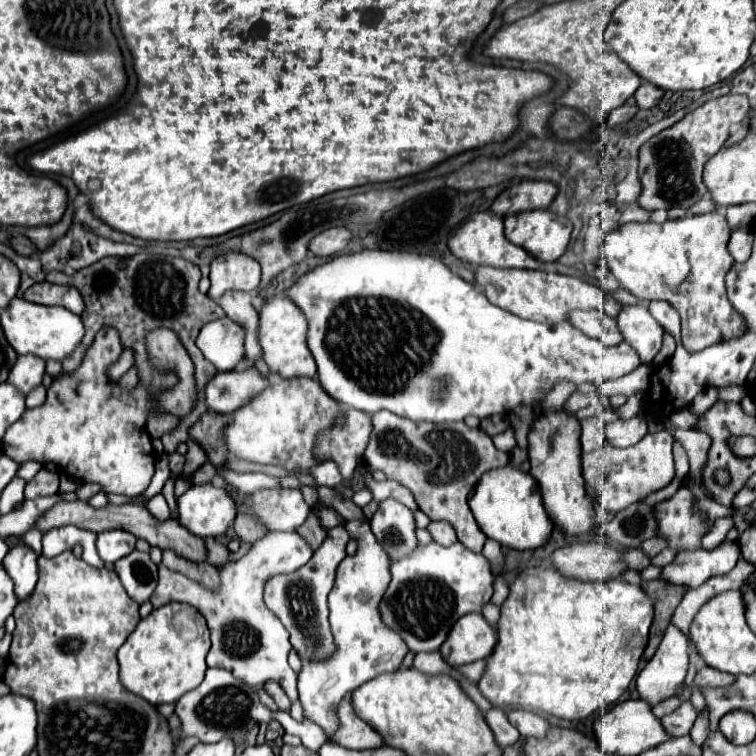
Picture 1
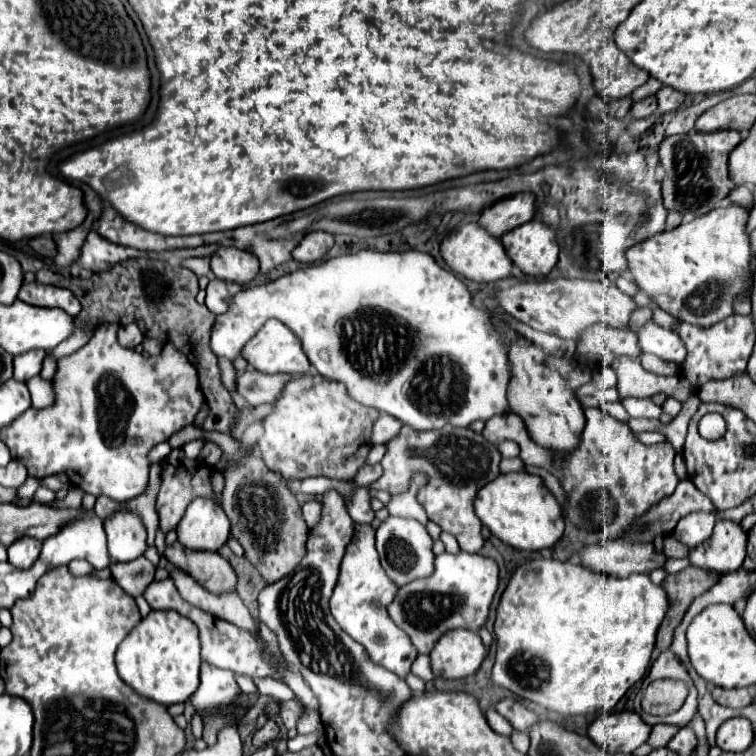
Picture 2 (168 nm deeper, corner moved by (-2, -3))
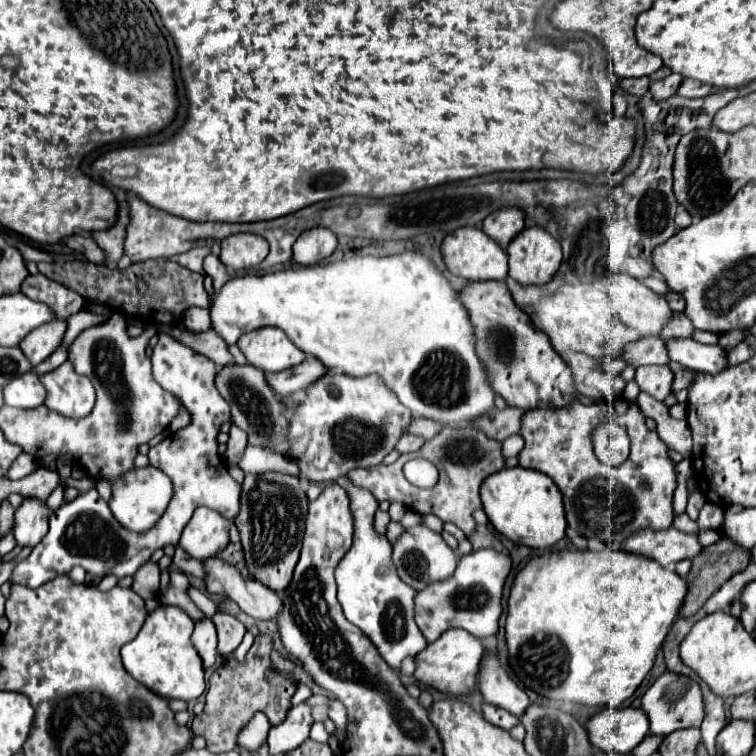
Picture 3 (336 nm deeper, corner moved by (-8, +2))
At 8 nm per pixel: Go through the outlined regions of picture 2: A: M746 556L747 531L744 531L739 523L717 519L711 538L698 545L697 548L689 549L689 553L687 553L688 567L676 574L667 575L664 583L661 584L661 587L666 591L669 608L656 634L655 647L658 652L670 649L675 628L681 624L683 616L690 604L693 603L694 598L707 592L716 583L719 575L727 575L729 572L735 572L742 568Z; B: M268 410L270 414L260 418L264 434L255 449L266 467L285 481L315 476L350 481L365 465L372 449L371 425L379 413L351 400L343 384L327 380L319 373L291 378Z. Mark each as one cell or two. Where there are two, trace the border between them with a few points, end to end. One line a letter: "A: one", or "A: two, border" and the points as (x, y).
A: two, border (688, 565), (695, 569), (710, 570), (718, 575)
B: one

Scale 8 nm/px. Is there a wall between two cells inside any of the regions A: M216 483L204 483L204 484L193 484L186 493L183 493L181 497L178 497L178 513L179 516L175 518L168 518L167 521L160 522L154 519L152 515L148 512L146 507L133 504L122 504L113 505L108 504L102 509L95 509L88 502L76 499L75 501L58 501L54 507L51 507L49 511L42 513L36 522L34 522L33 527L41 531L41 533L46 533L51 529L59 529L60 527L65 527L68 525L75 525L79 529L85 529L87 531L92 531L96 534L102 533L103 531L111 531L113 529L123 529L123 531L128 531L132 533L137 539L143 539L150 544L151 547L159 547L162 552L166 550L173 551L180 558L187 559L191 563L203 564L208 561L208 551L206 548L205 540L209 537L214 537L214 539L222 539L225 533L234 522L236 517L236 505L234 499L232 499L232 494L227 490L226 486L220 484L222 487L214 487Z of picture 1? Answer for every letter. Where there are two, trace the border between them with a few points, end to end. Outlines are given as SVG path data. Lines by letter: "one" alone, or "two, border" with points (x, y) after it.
A: two, border (176, 519), (193, 534), (205, 539)

